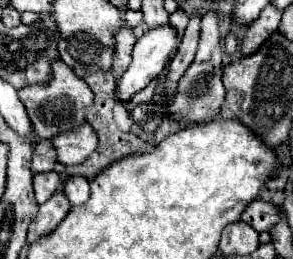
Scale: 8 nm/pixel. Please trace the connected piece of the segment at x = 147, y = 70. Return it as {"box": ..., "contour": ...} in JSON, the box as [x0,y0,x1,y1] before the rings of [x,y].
{"box":[117,23,177,101],"contour":[[[171,23],[153,27],[143,33],[143,37],[135,43],[131,65],[117,81],[117,97],[121,101],[129,101],[137,91],[157,79],[157,75],[169,65],[169,57],[177,45],[177,27],[173,27]]]}

